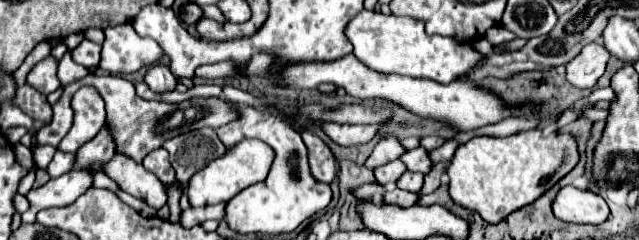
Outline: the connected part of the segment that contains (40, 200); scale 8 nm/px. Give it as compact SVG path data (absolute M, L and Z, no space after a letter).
M72 170L68 174L52 178L42 188L32 188L26 196L30 208L26 214L22 214L22 222L34 222L40 210L64 208L74 204L78 196L82 196L88 188L92 188L92 182L94 182L92 174Z

